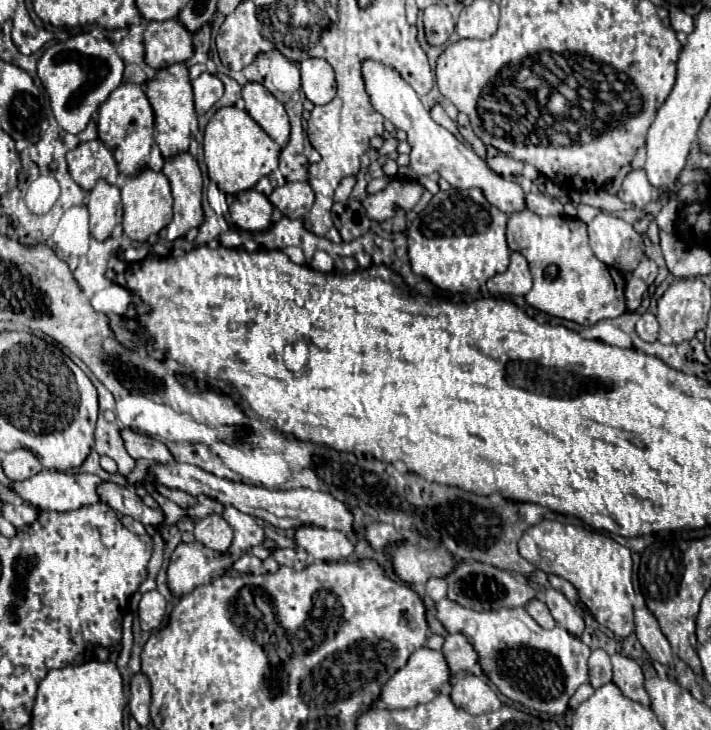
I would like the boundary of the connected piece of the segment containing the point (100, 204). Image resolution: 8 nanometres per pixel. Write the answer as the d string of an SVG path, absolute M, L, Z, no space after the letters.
M104 180L88 192L88 212L90 212L90 234L96 240L104 240L112 234L114 226L122 222L122 202L120 190Z

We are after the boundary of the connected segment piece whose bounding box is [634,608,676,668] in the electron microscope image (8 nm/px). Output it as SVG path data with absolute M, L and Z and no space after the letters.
M636 608L634 610L634 624L636 624L636 636L638 642L644 646L644 650L648 652L648 656L660 664L666 666L674 666L676 658L670 652L670 644L666 640L666 636L662 634L658 620L654 618L654 614L648 608Z

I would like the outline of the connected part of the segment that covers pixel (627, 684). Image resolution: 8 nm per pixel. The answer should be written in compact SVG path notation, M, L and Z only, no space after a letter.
M612 654L612 666L614 666L612 682L620 688L620 692L630 700L648 706L650 698L644 688L644 672L640 664L622 654Z

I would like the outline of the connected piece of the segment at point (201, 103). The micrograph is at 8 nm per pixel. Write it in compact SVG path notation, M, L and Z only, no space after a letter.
M200 74L196 80L192 80L194 88L194 104L196 104L196 114L204 114L210 110L222 96L224 96L224 86L214 74Z

